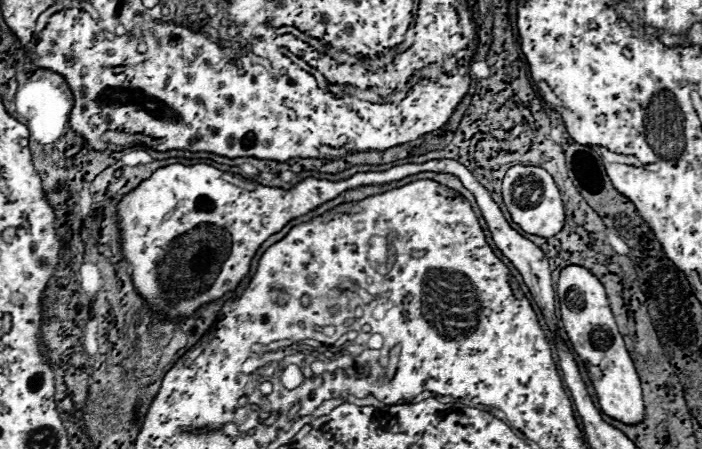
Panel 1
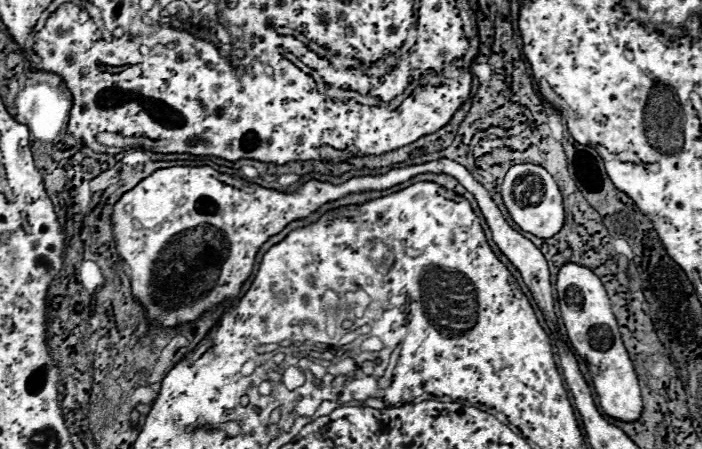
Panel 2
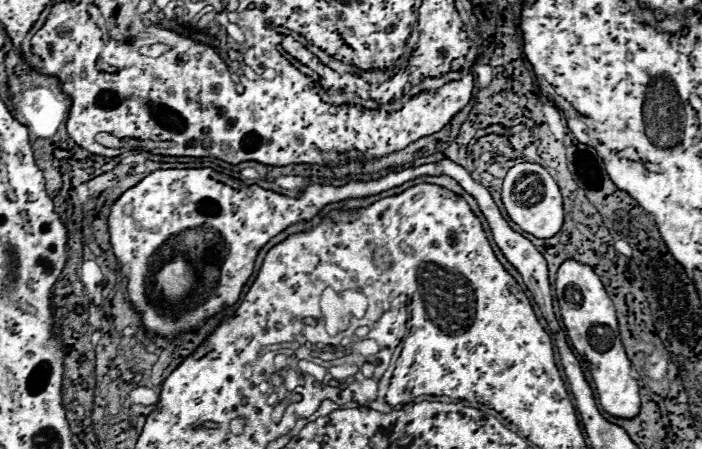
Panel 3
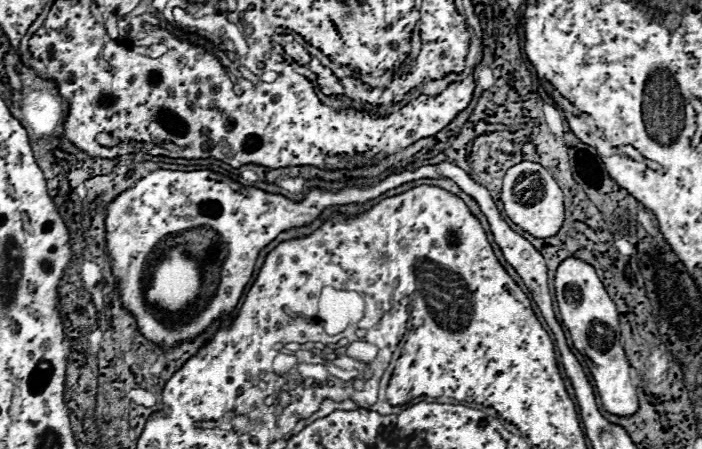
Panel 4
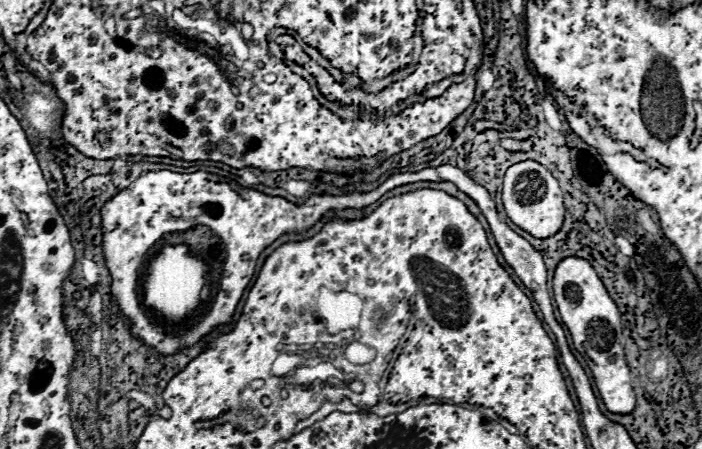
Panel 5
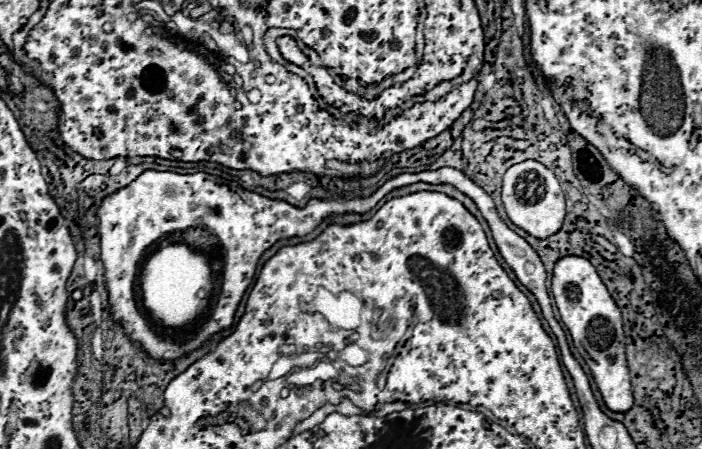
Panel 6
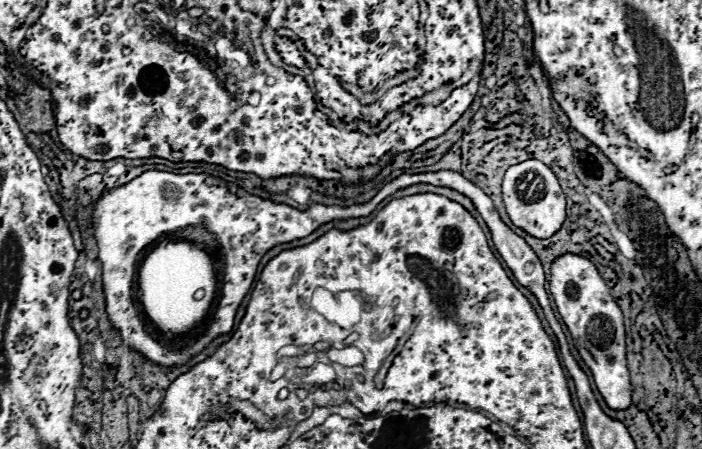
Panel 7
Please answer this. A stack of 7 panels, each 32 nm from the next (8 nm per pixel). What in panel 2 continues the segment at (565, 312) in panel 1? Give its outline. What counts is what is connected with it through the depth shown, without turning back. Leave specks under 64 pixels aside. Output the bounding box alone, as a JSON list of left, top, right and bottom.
[556,264,642,422]

